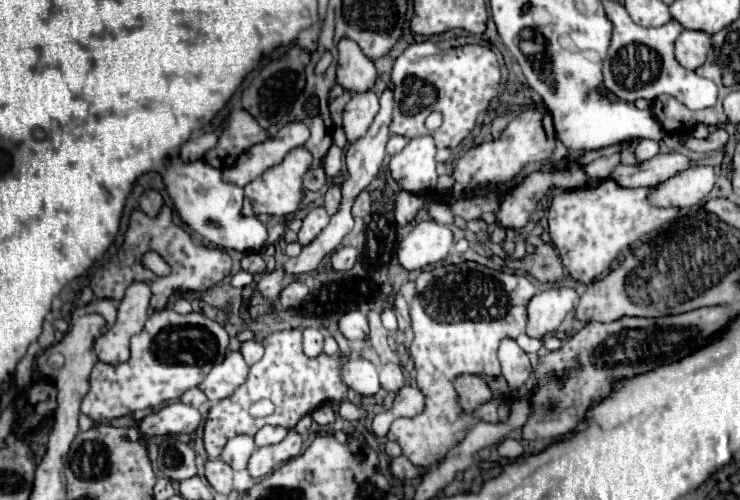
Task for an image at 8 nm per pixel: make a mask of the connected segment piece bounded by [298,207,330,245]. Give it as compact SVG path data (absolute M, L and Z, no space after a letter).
M314 207L314 209L310 209L310 213L304 217L304 221L302 221L302 229L300 229L300 233L298 233L298 237L300 237L300 245L308 245L326 225L328 225L328 221L330 221L330 215L326 213L326 209L324 207Z

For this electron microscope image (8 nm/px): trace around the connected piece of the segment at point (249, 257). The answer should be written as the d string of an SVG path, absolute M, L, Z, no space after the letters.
M246 253L244 259L242 259L242 269L252 273L252 275L258 275L258 273L264 273L266 271L266 265L264 265L264 259L260 253Z

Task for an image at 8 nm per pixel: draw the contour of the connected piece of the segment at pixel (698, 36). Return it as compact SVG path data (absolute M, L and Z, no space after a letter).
M682 29L682 33L676 39L676 61L684 69L698 69L706 61L706 53L710 49L710 35L704 31L692 31L692 29Z

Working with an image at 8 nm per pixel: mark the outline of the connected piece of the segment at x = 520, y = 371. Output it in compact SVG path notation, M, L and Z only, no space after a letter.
M510 337L502 339L500 341L500 349L498 349L498 359L500 359L500 365L502 365L502 375L506 377L510 389L516 389L520 387L530 371L532 371L532 365L530 365L530 359L528 355L518 347L518 343Z

